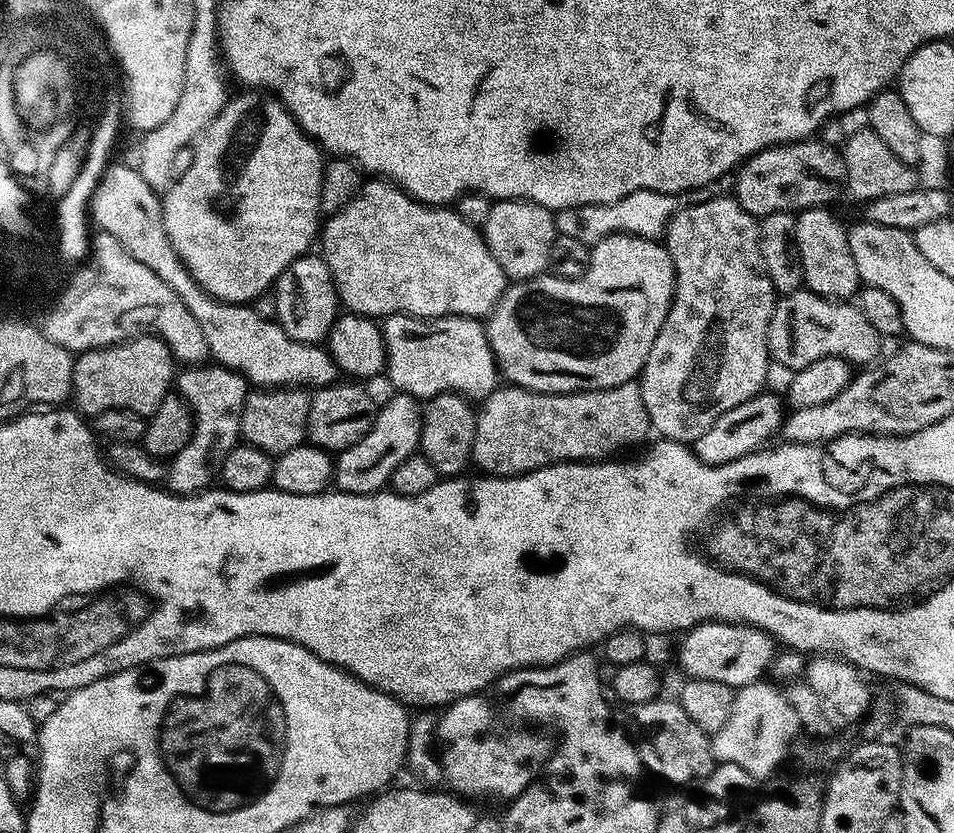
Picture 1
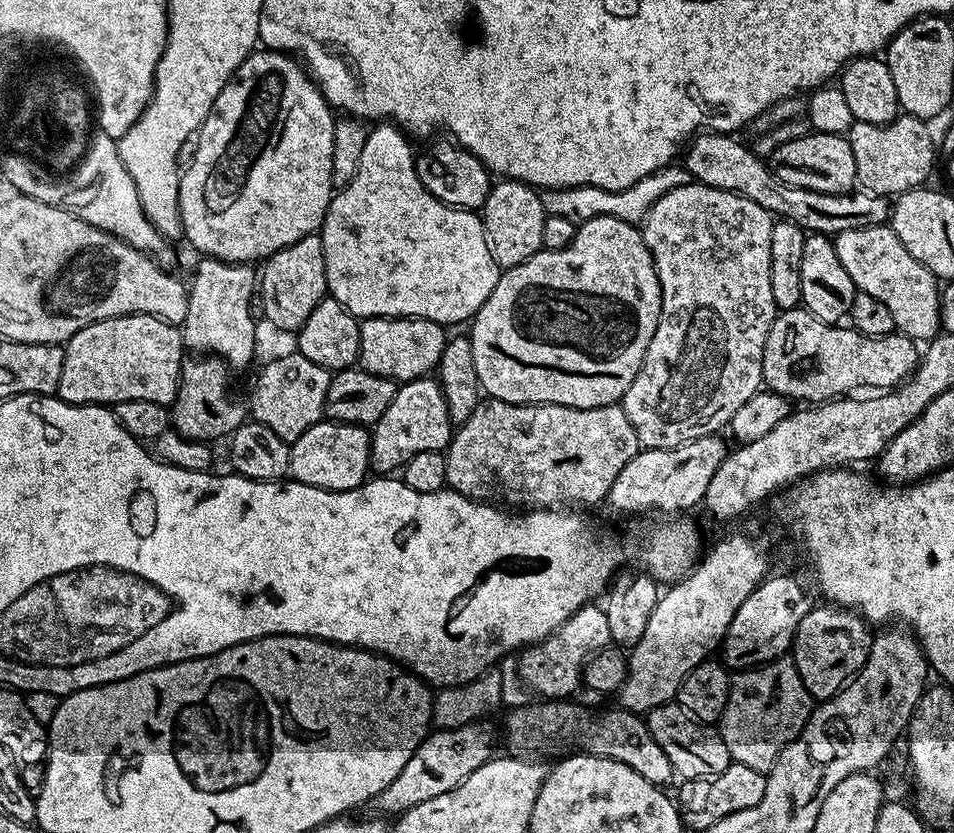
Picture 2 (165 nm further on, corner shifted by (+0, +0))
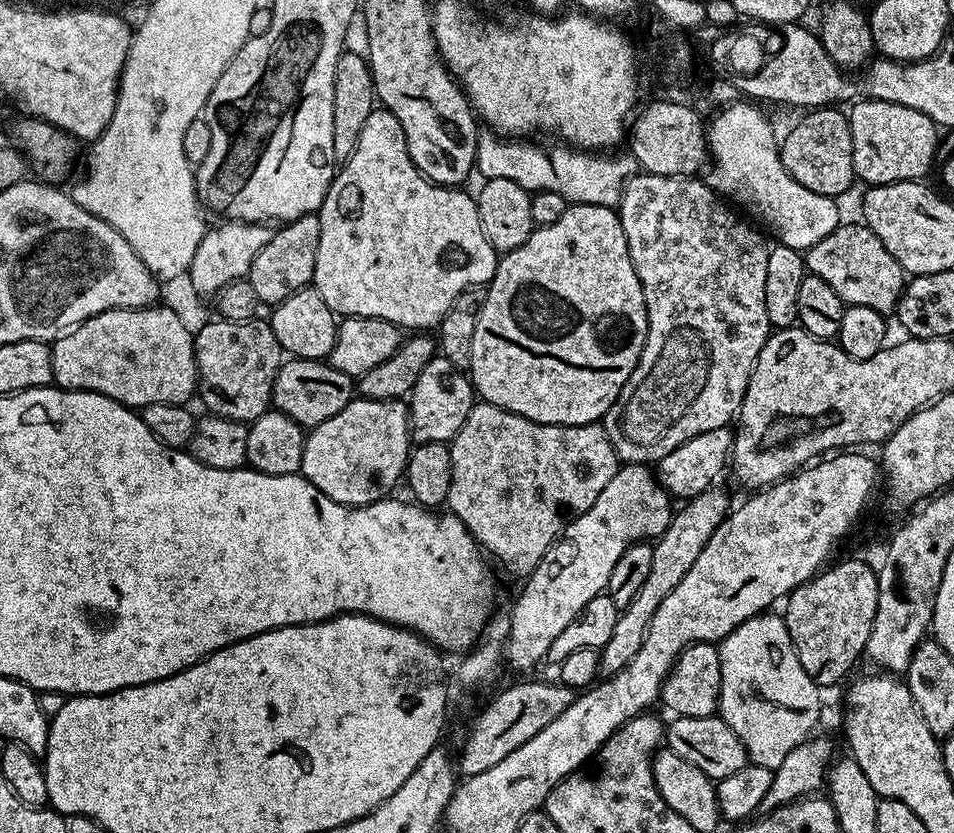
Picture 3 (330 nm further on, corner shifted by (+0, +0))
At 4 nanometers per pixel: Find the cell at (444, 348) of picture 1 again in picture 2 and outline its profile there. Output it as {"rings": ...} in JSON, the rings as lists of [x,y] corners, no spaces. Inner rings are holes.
{"rings":[[[369,316],[360,320],[359,367],[372,375],[395,382],[419,380],[439,365],[446,332],[432,320],[421,320],[406,316]]]}

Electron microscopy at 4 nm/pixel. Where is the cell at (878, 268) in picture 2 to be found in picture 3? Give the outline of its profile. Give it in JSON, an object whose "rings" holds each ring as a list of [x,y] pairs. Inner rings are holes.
{"rings":[[[860,222],[841,223],[828,237],[808,249],[806,268],[811,275],[834,286],[834,294],[838,294],[845,305],[870,306],[885,314],[895,313],[906,283],[905,270],[894,254],[890,254],[890,250],[886,250],[875,234]]]}

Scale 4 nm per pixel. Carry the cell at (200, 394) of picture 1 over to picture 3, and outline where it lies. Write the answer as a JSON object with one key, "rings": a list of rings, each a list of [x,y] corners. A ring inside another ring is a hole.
{"rings":[[[225,219],[217,228],[209,227],[205,231],[202,242],[198,242],[198,250],[194,250],[194,258],[186,273],[186,280],[200,296],[219,297],[224,289],[230,289],[237,281],[243,281],[250,270],[250,262],[258,258],[258,250],[274,238],[276,228],[271,223],[251,224],[245,220]]]}

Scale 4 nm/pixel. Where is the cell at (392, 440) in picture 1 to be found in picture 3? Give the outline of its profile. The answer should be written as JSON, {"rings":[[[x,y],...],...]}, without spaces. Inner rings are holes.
{"rings":[[[436,354],[432,360],[426,362],[406,403],[411,439],[416,444],[442,444],[451,442],[458,430],[462,430],[462,422],[466,422],[474,403],[474,389],[471,379],[461,369],[456,368],[454,362]]]}

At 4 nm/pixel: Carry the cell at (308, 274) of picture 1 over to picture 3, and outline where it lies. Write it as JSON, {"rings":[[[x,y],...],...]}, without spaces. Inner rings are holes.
{"rings":[[[319,215],[303,216],[281,223],[274,238],[258,250],[258,258],[250,262],[246,281],[254,288],[259,303],[266,306],[281,304],[290,294],[309,287],[314,274],[314,258],[318,254],[318,238],[322,234]]]}

